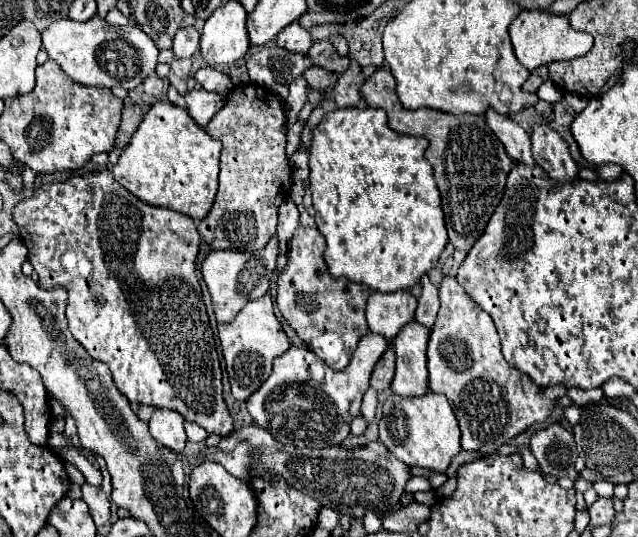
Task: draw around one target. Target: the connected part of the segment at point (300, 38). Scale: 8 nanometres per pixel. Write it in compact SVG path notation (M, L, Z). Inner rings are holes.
M293 22L287 28L283 28L283 32L275 38L275 42L277 46L291 50L291 52L307 52L313 44L309 32L299 22Z

